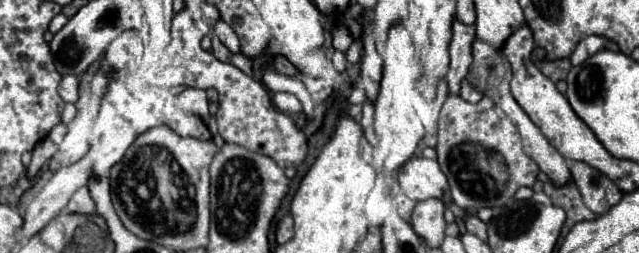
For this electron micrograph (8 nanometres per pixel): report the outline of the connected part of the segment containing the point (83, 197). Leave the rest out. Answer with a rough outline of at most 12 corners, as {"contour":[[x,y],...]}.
{"contour":[[88,187],[72,195],[66,205],[68,213],[90,213],[96,211],[90,199]]}

